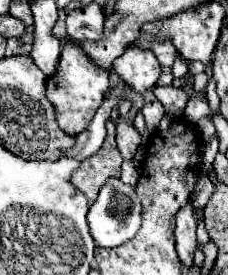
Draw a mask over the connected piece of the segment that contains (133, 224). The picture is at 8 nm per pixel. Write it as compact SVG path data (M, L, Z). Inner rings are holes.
M110 177L100 189L98 199L90 205L88 225L90 235L94 237L98 247L116 247L124 241L130 241L136 235L136 229L140 227L140 199L136 197L136 191L124 185L120 179Z

